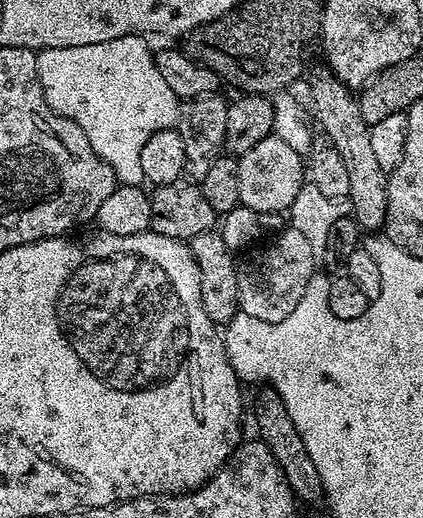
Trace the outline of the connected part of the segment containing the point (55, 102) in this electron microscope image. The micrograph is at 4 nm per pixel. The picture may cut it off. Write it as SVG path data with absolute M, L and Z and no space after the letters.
M141 35L121 36L108 42L96 42L92 46L68 46L67 48L43 48L37 53L38 77L48 106L61 116L74 120L80 130L92 142L92 150L114 172L118 184L143 183L140 166L141 150L154 132L173 129L178 122L180 99L168 90L168 82L160 78L156 70L152 48Z

